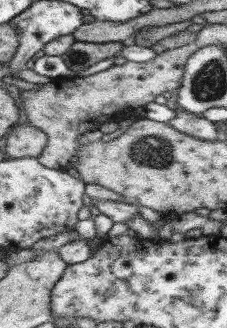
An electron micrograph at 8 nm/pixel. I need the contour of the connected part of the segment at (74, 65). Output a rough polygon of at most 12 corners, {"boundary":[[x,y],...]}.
{"boundary":[[76,41],[63,59],[83,71],[118,55],[126,42]]}

